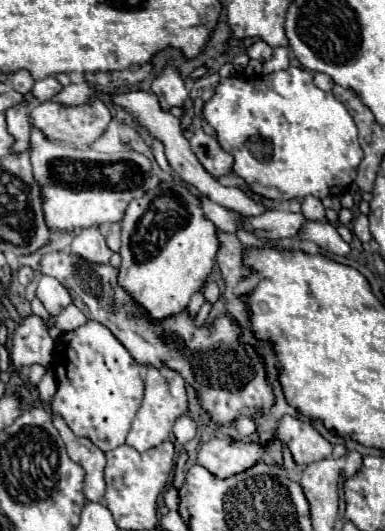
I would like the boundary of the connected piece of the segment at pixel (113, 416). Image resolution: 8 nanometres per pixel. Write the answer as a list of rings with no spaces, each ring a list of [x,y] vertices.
[[[92,320],[72,332],[62,332],[56,338],[52,372],[58,384],[58,392],[50,404],[52,412],[62,416],[76,436],[92,440],[102,452],[122,446],[140,408],[144,380],[138,362],[116,336]]]

